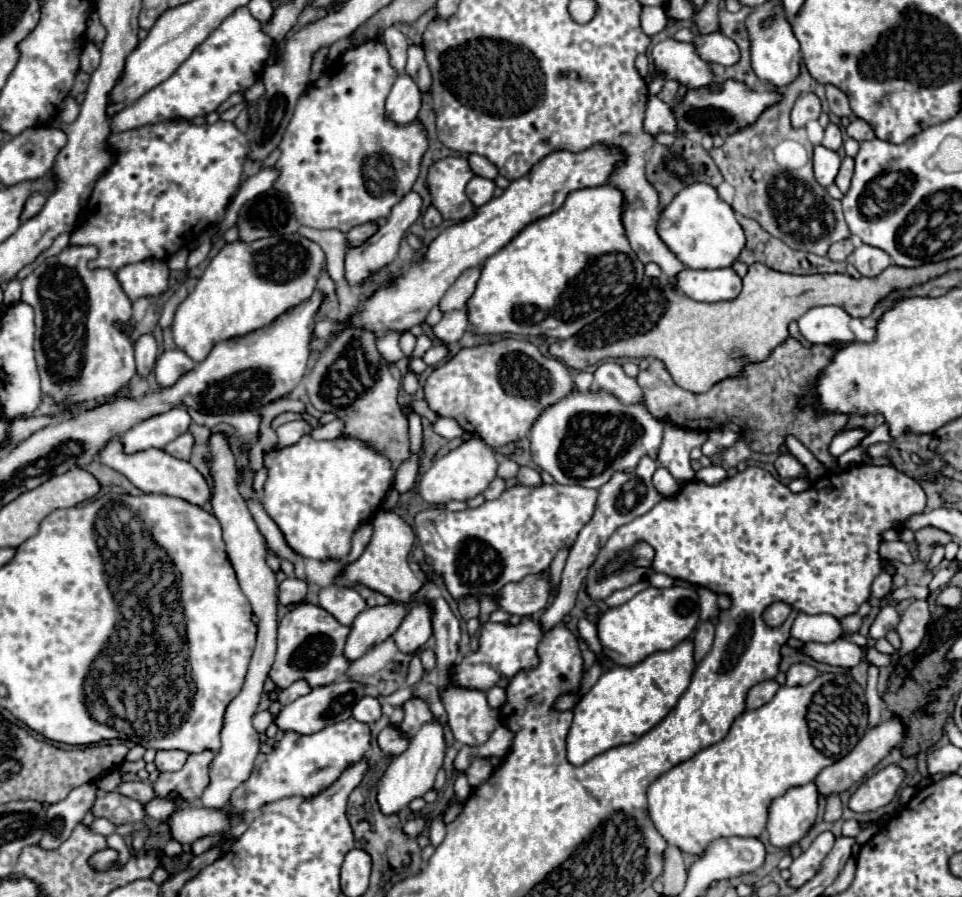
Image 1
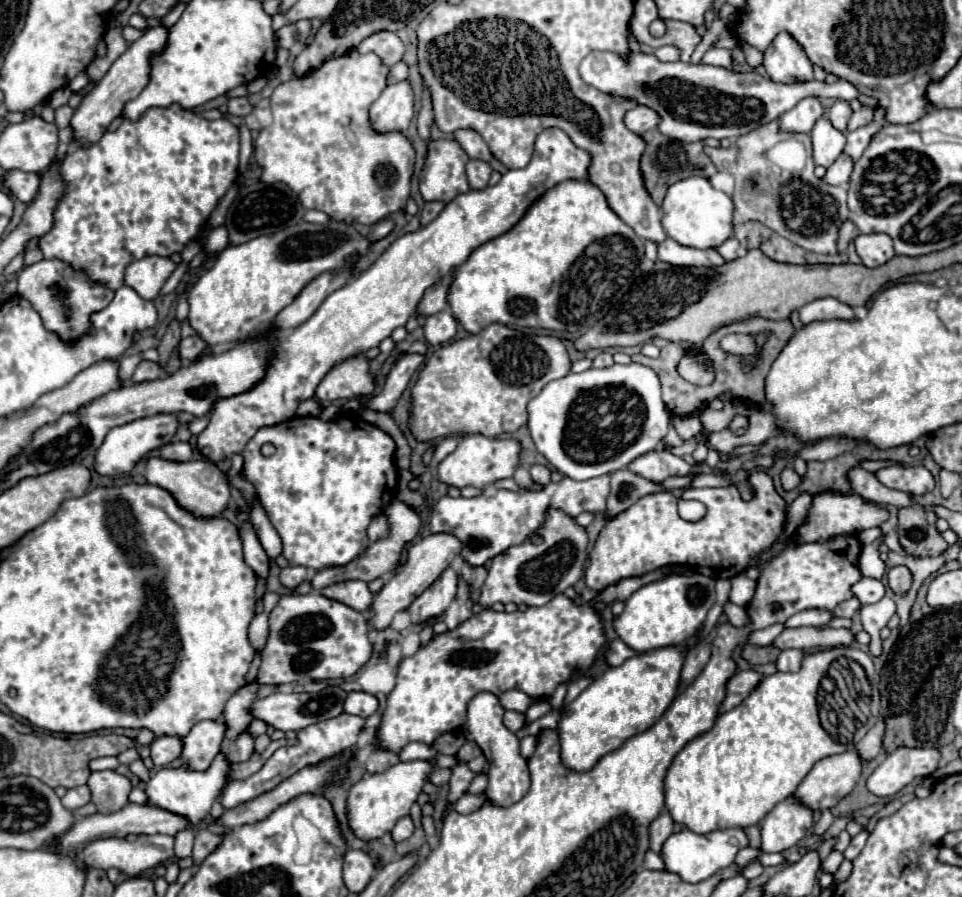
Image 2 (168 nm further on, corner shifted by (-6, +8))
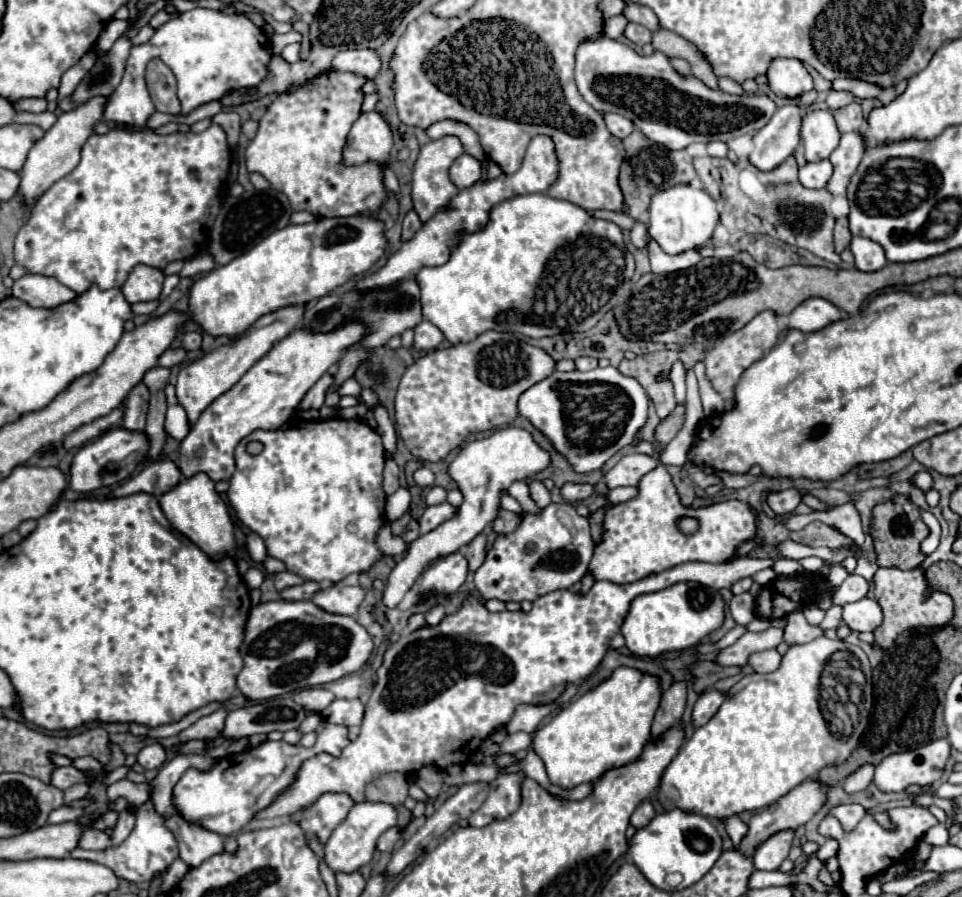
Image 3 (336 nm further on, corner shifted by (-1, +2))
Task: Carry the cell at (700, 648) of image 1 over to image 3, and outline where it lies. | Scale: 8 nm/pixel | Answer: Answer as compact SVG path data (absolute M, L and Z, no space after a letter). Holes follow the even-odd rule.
M673 682L671 688L663 694L661 706L655 714L653 720L653 728L651 728L651 738L657 738L661 732L665 732L667 728L675 726L685 710L685 702L687 702L687 682Z

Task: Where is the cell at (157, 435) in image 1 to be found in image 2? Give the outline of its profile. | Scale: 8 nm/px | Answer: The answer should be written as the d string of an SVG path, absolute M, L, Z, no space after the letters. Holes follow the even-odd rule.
M156 414L156 416L140 418L130 424L112 428L94 456L94 470L100 476L120 476L120 474L130 472L148 452L160 448L162 444L168 444L172 440L172 436L176 434L178 424L180 422L178 422L176 414Z

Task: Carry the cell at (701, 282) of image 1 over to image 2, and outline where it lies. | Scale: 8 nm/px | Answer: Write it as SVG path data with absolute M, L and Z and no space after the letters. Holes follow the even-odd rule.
M666 238L662 244L658 244L658 260L672 266L720 266L724 264L724 258L714 248L706 248L706 250L686 248L674 242L672 238Z

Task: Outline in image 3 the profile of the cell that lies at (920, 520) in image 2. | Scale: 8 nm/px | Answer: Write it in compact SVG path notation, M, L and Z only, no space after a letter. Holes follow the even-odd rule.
M895 496L891 502L879 504L873 510L873 524L871 534L875 538L877 550L877 564L879 566L895 566L901 570L913 570L923 564L921 542L929 534L929 528L921 520L921 510L915 506L907 496Z

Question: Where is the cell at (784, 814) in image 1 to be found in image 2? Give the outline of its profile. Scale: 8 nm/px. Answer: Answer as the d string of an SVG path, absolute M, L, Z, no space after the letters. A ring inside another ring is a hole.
M792 796L782 800L780 804L776 804L768 814L766 818L762 820L762 852L784 852L788 848L792 848L796 842L800 842L806 834L806 830L812 826L812 810L798 804Z

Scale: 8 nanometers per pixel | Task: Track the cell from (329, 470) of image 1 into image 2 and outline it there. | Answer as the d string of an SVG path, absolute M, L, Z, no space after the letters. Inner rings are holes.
M342 412L330 422L312 416L294 416L286 422L260 428L242 450L244 468L242 476L252 482L266 516L282 538L282 556L294 566L314 570L344 566L364 554L368 548L366 528L374 516L382 514L384 504L392 502L396 490L394 466L394 440L380 428L368 424L358 414ZM272 442L276 454L262 456L260 446Z

